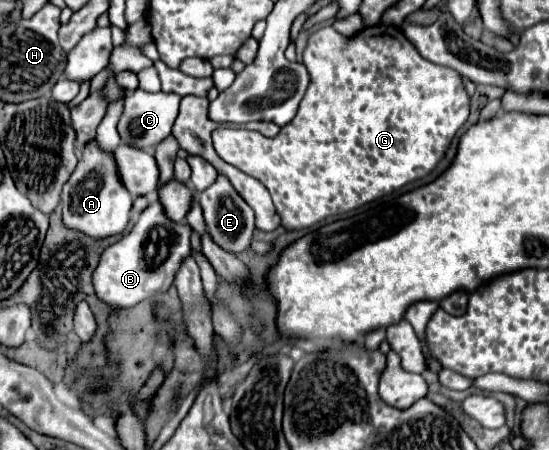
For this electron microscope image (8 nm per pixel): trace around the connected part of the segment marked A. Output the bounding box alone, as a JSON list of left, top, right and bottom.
[61,140,133,238]

